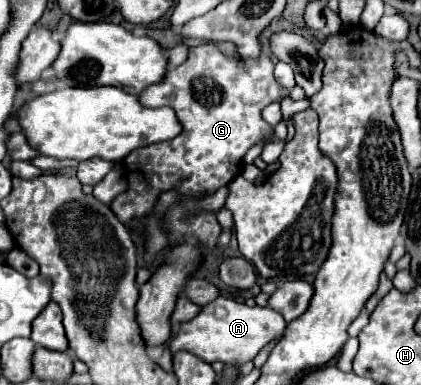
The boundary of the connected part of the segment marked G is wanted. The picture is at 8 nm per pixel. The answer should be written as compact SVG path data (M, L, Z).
M204 44L190 48L188 60L168 70L160 86L144 90L140 102L150 108L170 106L182 124L182 132L178 138L134 150L122 162L130 188L138 188L138 192L124 192L110 204L120 222L128 226L128 220L150 214L158 194L172 190L174 182L182 178L188 178L210 194L230 184L242 172L244 154L274 134L274 128L262 118L262 110L278 102L288 90L274 80L272 70L274 64L266 54L258 60L228 58L214 44Z

